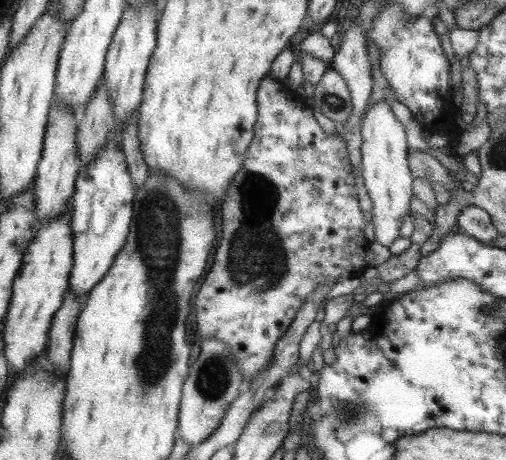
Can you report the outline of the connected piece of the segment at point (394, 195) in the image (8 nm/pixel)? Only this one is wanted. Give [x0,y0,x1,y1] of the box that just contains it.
[360,100,413,248]

